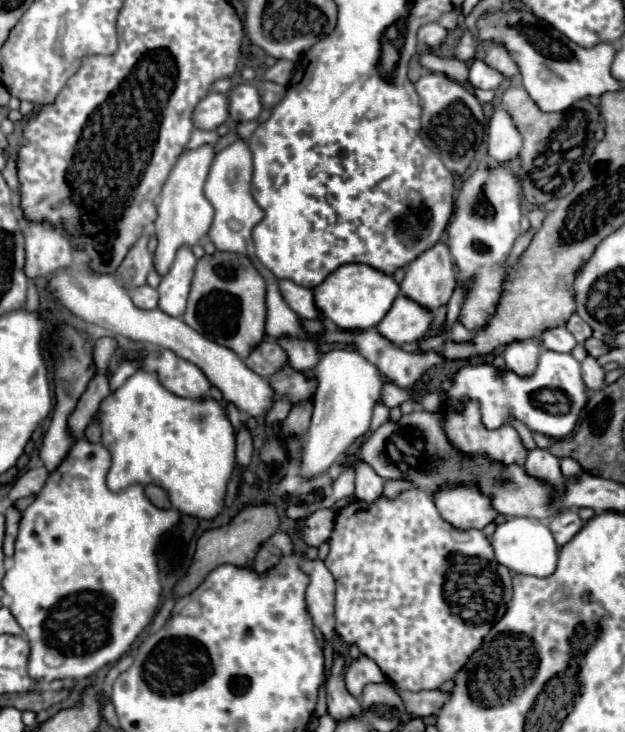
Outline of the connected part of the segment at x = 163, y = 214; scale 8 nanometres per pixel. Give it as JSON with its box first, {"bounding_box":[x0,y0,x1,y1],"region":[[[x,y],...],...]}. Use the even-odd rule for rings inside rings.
{"bounding_box":[154,144,214,274],"region":[[[202,144],[194,150],[184,150],[168,180],[162,186],[160,198],[158,198],[158,218],[154,222],[154,230],[156,230],[156,238],[158,238],[158,248],[154,254],[154,266],[158,270],[158,274],[166,274],[168,268],[174,262],[174,254],[180,246],[194,246],[198,240],[202,240],[212,224],[214,218],[214,208],[212,204],[206,200],[202,188],[204,188],[204,180],[208,176],[208,168],[214,160],[214,146],[212,144]]]}

